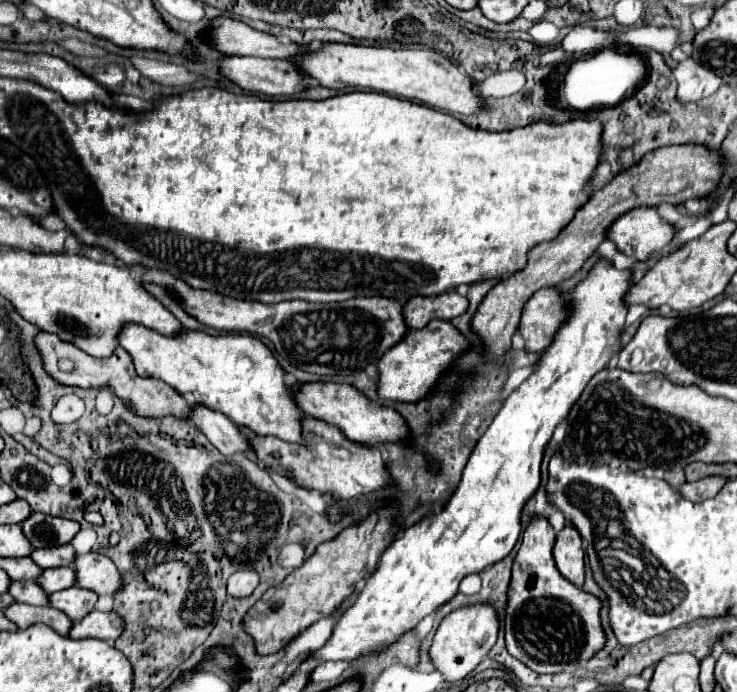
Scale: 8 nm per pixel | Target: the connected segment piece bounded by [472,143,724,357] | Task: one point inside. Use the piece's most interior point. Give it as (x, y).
(674, 174)

